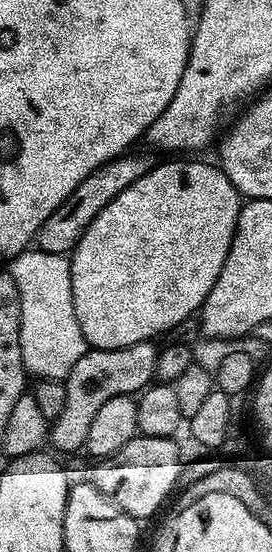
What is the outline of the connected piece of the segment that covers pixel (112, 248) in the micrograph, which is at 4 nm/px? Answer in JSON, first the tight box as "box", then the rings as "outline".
{"box":[71,158,243,350],"outline":[[[169,158],[166,164],[154,163],[149,171],[144,172],[123,194],[116,196],[87,226],[83,238],[79,238],[77,247],[71,253],[71,294],[75,302],[75,318],[79,318],[79,330],[83,330],[83,338],[90,349],[102,348],[115,350],[135,346],[144,340],[153,342],[164,332],[177,328],[189,315],[196,313],[204,304],[207,294],[211,294],[211,286],[215,286],[215,278],[219,278],[219,270],[223,270],[223,262],[227,262],[227,254],[231,250],[233,235],[237,229],[237,219],[241,213],[243,197],[237,187],[228,180],[216,163],[204,164],[201,158]]]}

